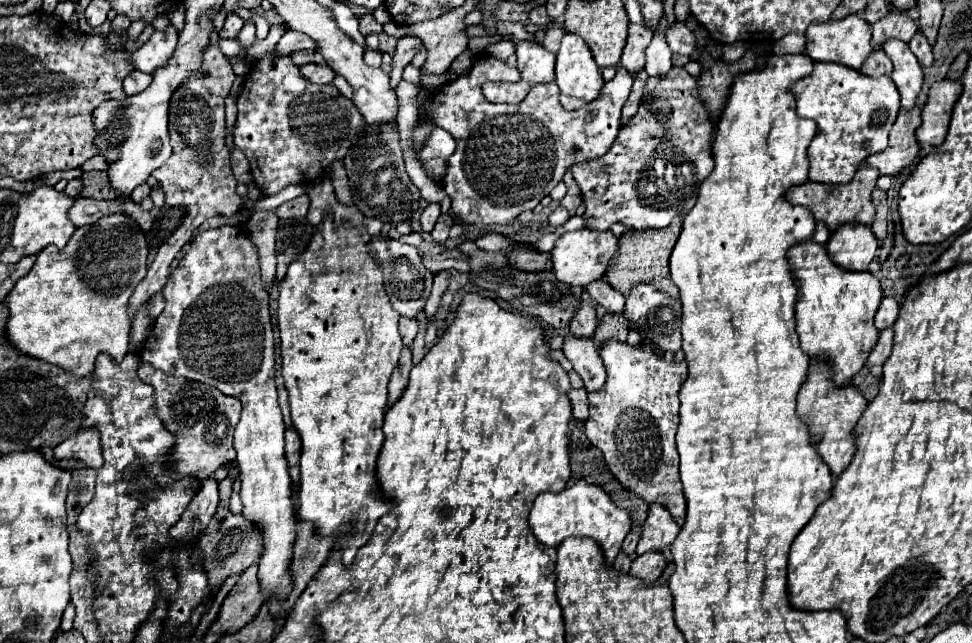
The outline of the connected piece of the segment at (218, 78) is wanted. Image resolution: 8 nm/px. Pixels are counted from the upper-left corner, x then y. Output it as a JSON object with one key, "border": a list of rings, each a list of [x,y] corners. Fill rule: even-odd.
{"border":[[[214,28],[210,33],[210,45],[202,54],[202,66],[198,72],[192,72],[188,80],[184,80],[170,98],[170,142],[174,146],[172,156],[154,170],[154,178],[164,188],[166,204],[168,206],[182,206],[186,210],[182,224],[172,232],[172,236],[158,248],[158,254],[152,266],[146,272],[146,278],[136,286],[130,302],[128,302],[128,316],[134,318],[140,306],[156,292],[162,290],[168,274],[170,262],[176,258],[180,248],[192,240],[194,230],[206,220],[214,216],[230,218],[242,208],[242,198],[236,194],[236,180],[230,170],[230,152],[224,144],[224,100],[230,92],[230,86],[236,78],[228,56],[218,50],[220,39]],[[200,128],[200,130],[196,130]]]}

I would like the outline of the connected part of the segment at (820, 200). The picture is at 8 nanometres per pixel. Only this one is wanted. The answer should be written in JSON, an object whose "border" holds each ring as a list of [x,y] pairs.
{"border":[[[862,166],[854,180],[848,182],[848,184],[820,184],[820,182],[812,182],[808,180],[806,184],[800,184],[796,188],[790,188],[786,198],[790,204],[800,204],[800,206],[806,206],[808,210],[812,210],[814,218],[818,222],[824,222],[828,226],[830,232],[836,232],[838,226],[842,224],[864,224],[864,226],[870,226],[872,220],[874,220],[874,206],[872,206],[872,200],[870,200],[870,194],[876,186],[876,180],[878,180],[878,172],[870,166]]]}

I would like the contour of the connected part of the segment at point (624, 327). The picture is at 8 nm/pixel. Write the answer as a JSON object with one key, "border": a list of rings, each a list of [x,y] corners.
{"border":[[[606,314],[600,320],[600,324],[598,324],[592,340],[594,340],[596,348],[602,348],[602,344],[608,342],[608,340],[626,342],[628,330],[630,330],[630,324],[628,324],[628,320],[624,320],[622,314]]]}

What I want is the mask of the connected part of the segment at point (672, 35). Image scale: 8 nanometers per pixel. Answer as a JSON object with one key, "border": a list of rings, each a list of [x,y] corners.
{"border":[[[676,20],[676,22],[670,24],[670,26],[666,26],[664,36],[666,36],[666,44],[668,44],[670,50],[676,52],[676,54],[686,54],[686,56],[690,56],[692,50],[696,48],[696,38],[694,38],[694,34],[692,34],[692,32],[686,28],[686,24],[680,22],[680,20]]]}

